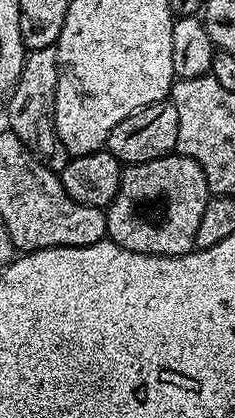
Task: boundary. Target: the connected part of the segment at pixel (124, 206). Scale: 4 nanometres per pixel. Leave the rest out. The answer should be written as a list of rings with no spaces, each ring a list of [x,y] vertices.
[[[173,153],[123,168],[118,193],[106,209],[107,238],[143,255],[187,255],[196,247],[198,221],[210,198],[208,182],[193,159]]]

